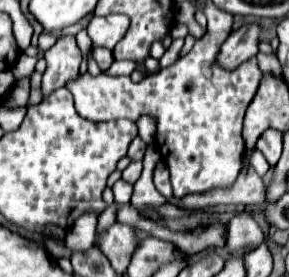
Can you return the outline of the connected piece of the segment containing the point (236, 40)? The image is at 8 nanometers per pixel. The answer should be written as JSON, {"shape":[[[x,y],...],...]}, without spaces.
{"shape":[[[245,24],[237,32],[231,32],[229,38],[221,44],[217,62],[223,70],[235,70],[239,64],[257,56],[257,42],[259,42],[261,28],[257,24]]]}

